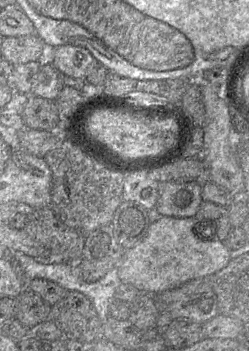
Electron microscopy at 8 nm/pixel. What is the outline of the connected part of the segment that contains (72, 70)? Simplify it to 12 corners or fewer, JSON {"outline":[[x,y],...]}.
{"outline":[[76,45],[47,48],[49,61],[61,75],[85,79],[99,63]]}

